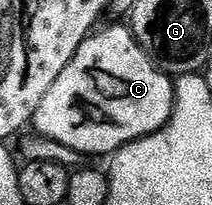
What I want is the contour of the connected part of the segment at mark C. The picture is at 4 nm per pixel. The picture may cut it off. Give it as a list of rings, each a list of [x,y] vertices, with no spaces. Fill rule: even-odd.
[[[123,25],[102,30],[92,33],[83,41],[73,60],[69,60],[65,72],[61,72],[53,88],[45,92],[45,100],[41,100],[33,119],[36,135],[57,140],[57,144],[65,144],[65,148],[73,148],[84,156],[111,156],[123,146],[157,132],[167,125],[175,107],[174,81],[152,62],[130,29]]]

